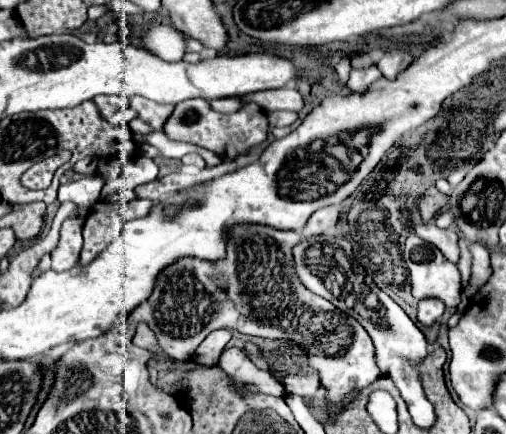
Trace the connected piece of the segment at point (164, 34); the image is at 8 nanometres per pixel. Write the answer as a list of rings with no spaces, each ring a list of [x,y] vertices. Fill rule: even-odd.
[[[157,25],[145,37],[145,47],[165,61],[181,61],[185,55],[185,37],[171,25]]]

